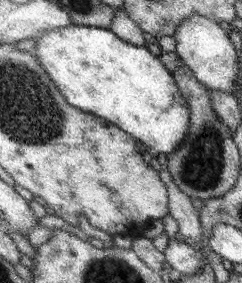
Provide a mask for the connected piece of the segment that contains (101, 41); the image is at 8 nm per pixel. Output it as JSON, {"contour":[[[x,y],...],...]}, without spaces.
{"contour":[[[75,24],[45,31],[34,41],[37,45],[32,50],[33,55],[37,56],[41,67],[45,67],[53,83],[60,89],[61,95],[64,95],[73,107],[113,123],[119,129],[133,135],[137,143],[152,147],[158,153],[169,155],[177,148],[181,148],[189,134],[189,118],[192,117],[189,103],[184,101],[184,96],[175,85],[171,73],[159,63],[159,57],[153,57],[145,46],[136,47],[120,40],[120,37],[109,28]]]}

